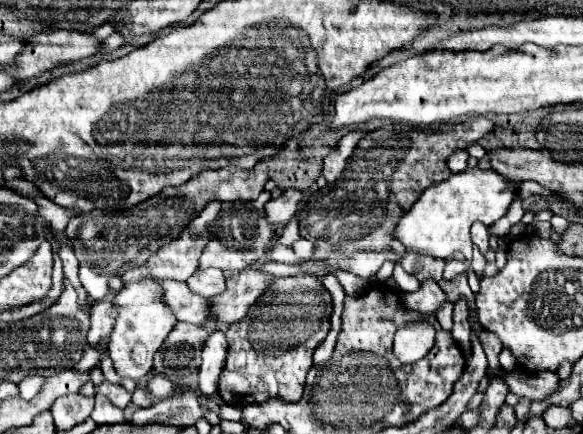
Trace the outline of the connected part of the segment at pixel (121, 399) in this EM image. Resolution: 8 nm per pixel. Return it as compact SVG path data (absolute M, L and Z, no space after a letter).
M101 382L99 386L95 386L95 394L107 396L113 402L113 406L117 406L121 410L125 410L129 406L129 402L131 402L131 394L123 386L111 384L111 382Z

